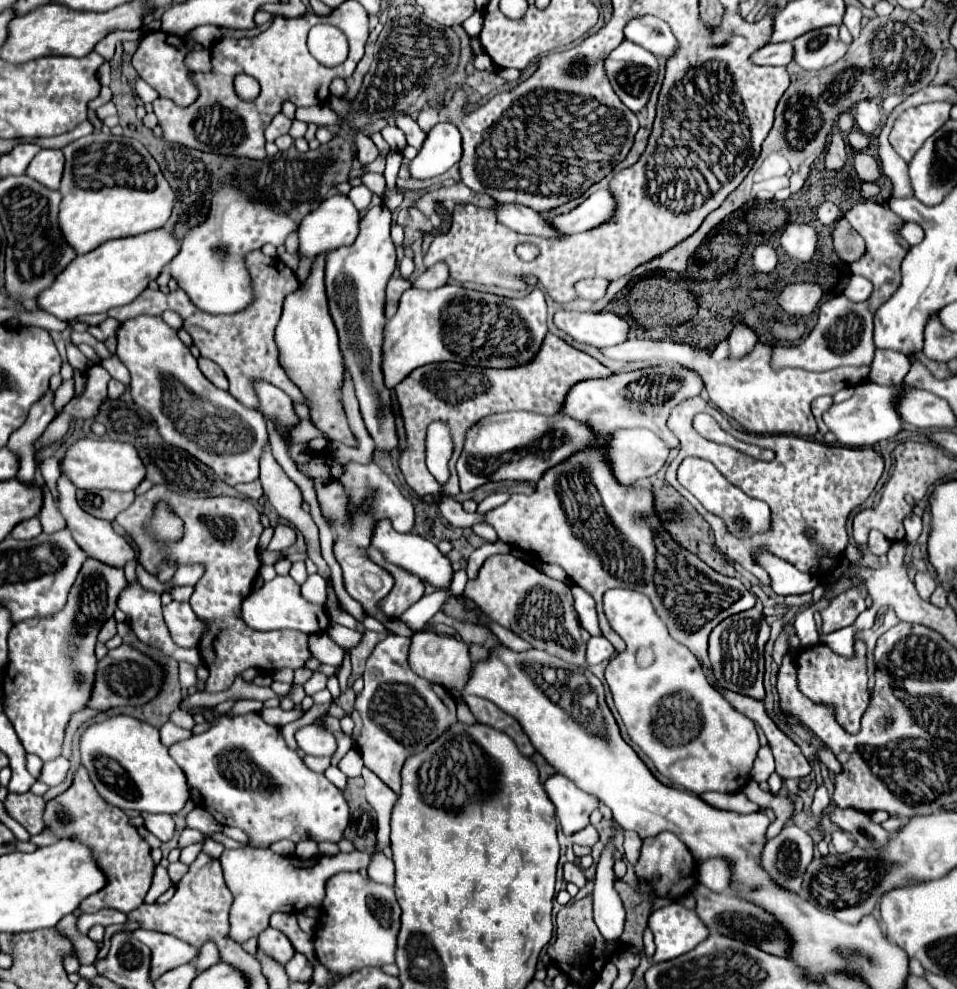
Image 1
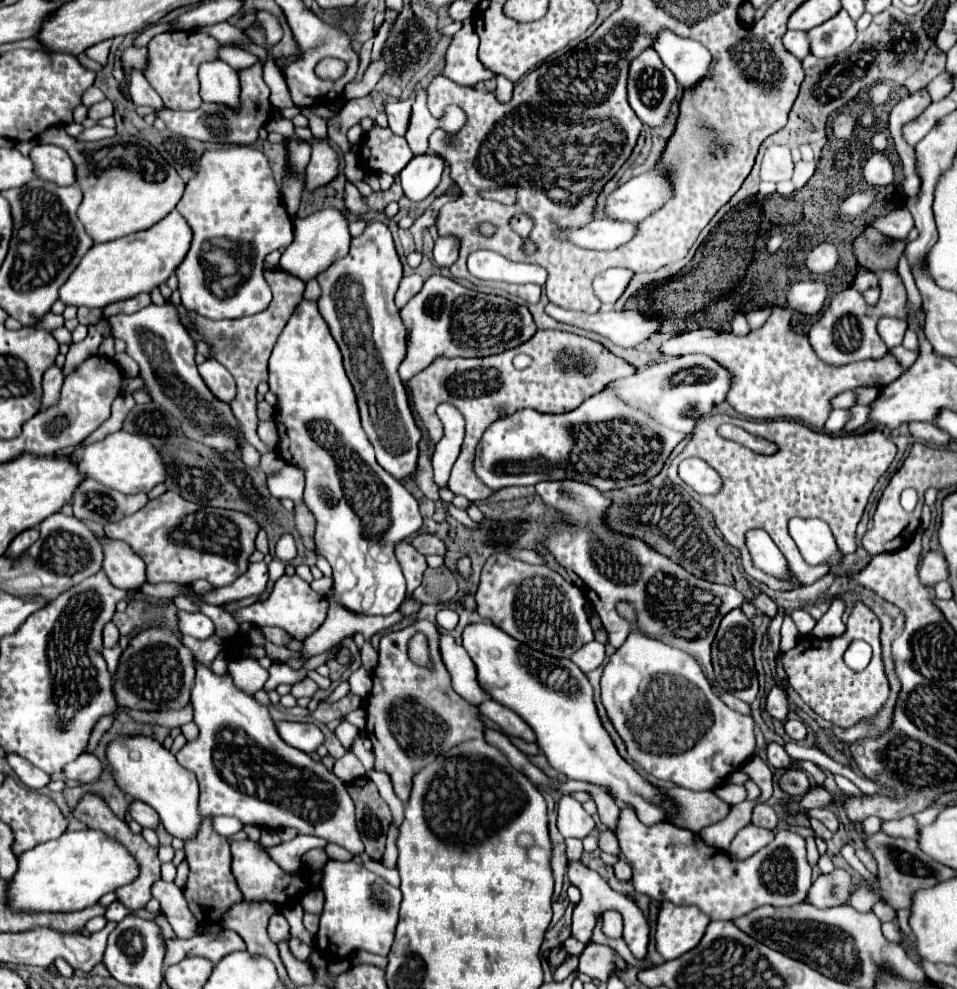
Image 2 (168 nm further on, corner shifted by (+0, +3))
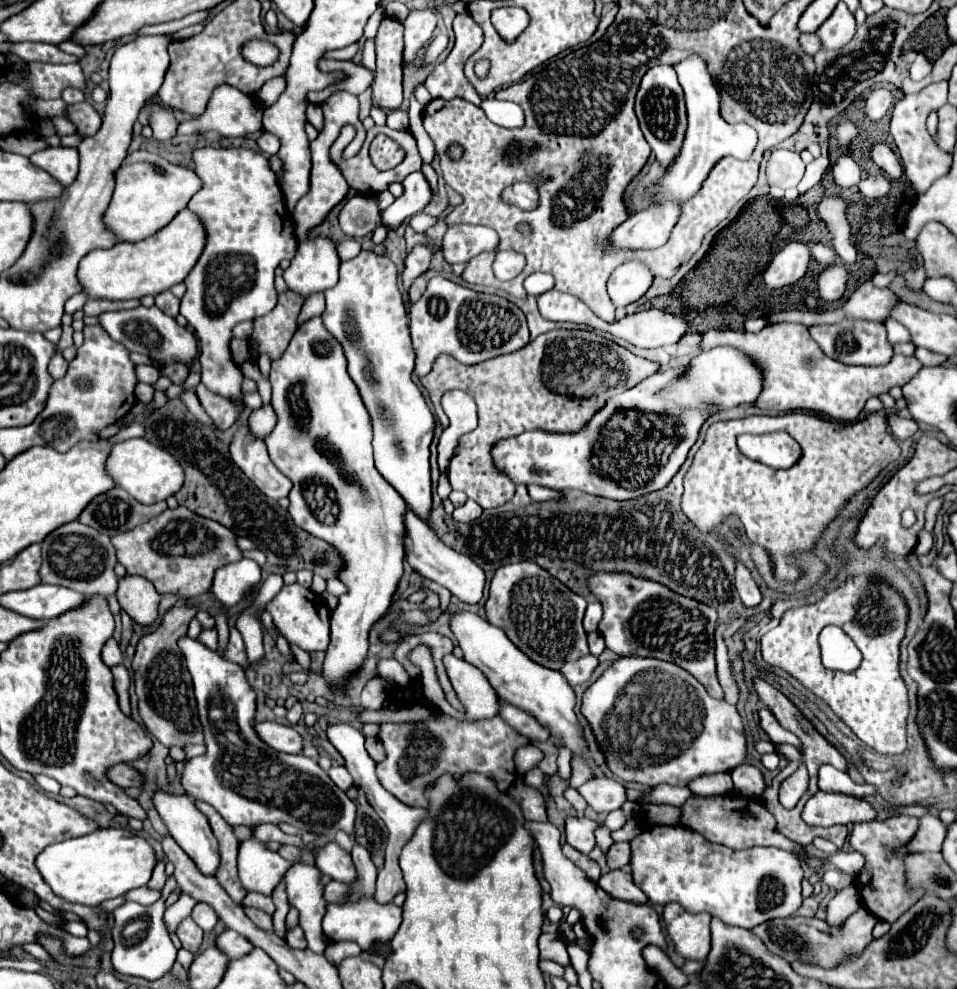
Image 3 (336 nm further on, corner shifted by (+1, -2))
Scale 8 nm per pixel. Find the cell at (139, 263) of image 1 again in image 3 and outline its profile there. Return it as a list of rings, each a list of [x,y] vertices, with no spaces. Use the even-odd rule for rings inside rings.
[[[182,209],[174,221],[170,221],[164,229],[142,239],[138,243],[116,243],[110,249],[94,249],[86,259],[82,259],[78,267],[78,281],[82,283],[82,291],[90,299],[142,299],[146,295],[158,295],[172,285],[184,281],[188,271],[198,261],[206,235],[202,223],[188,209]]]

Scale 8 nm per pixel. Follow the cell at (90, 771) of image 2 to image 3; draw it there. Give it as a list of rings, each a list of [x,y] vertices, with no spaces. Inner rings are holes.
[[[126,763],[110,767],[106,777],[110,781],[114,781],[114,785],[118,785],[118,787],[138,787],[140,785],[140,775],[132,767],[128,767]]]

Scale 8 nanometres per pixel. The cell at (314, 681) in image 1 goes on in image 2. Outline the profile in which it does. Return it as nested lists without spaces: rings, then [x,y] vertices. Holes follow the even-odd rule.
[[[305,678],[305,680],[301,680],[301,682],[297,682],[293,688],[291,688],[291,694],[295,696],[295,698],[303,698],[303,696],[313,696],[313,692],[317,690],[317,686],[309,680],[309,678]]]

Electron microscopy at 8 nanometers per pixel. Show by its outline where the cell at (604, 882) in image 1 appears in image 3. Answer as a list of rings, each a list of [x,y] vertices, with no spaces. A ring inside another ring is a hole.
[[[608,777],[590,779],[588,783],[578,787],[578,793],[596,813],[610,813],[614,809],[620,809],[620,805],[626,801],[624,787]]]

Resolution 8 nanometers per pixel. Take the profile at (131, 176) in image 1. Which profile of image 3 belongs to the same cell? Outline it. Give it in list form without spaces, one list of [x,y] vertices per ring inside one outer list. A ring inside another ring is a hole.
[[[138,149],[126,155],[118,171],[114,173],[114,195],[106,215],[102,215],[106,227],[114,231],[118,241],[142,241],[160,231],[166,223],[182,211],[192,195],[200,189],[200,179],[190,167],[172,165],[156,153]]]

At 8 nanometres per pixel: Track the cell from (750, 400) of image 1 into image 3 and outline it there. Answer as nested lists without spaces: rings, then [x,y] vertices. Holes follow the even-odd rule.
[[[772,323],[766,325],[760,333],[744,333],[730,329],[702,333],[702,351],[710,351],[722,345],[742,351],[762,371],[762,391],[752,403],[752,407],[782,413],[806,411],[836,423],[852,423],[870,397],[886,393],[892,387],[906,385],[922,367],[916,357],[904,355],[894,355],[890,363],[880,367],[854,367],[838,363],[822,355],[822,349],[808,333],[808,327],[800,323]]]

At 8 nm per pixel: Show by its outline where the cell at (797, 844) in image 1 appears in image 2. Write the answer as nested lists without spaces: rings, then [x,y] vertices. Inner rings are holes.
[[[625,806],[619,812],[615,834],[621,844],[621,854],[633,868],[631,882],[637,894],[645,894],[655,902],[671,900],[679,906],[697,906],[705,914],[709,914],[711,920],[735,920],[763,904],[795,906],[807,898],[807,892],[811,888],[811,866],[807,864],[805,856],[805,840],[791,830],[779,830],[773,842],[769,842],[765,848],[745,860],[733,860],[725,850],[707,846],[699,834],[683,830],[671,822],[657,822],[653,826],[645,826],[637,820],[635,810],[631,806]]]

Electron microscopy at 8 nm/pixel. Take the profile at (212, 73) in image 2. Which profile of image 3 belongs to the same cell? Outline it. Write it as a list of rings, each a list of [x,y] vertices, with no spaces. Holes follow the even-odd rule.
[[[222,85],[222,87],[216,87],[210,95],[210,103],[206,105],[206,111],[200,115],[200,117],[194,117],[194,119],[186,119],[186,121],[180,121],[178,125],[178,135],[190,135],[194,131],[218,131],[220,135],[224,137],[246,137],[248,133],[254,133],[254,131],[260,131],[262,129],[262,113],[258,113],[256,109],[256,103],[254,99],[244,93],[240,93],[236,87],[230,87],[230,85]]]

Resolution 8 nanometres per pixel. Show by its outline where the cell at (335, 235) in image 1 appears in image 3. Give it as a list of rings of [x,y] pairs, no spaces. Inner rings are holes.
[[[324,235],[308,237],[298,243],[294,261],[284,271],[288,289],[308,297],[310,293],[324,291],[338,281],[340,257],[336,243]]]

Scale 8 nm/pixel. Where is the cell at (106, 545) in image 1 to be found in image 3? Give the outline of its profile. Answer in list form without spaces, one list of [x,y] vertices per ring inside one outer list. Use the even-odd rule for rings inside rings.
[[[124,575],[118,579],[116,591],[120,607],[140,625],[152,625],[158,617],[158,591],[142,575]]]

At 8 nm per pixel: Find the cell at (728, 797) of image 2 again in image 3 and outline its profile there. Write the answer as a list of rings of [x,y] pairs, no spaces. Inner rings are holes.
[[[658,785],[650,791],[650,797],[644,799],[642,803],[670,803],[682,807],[688,799],[692,797],[692,791],[688,787],[672,787],[672,785]]]

